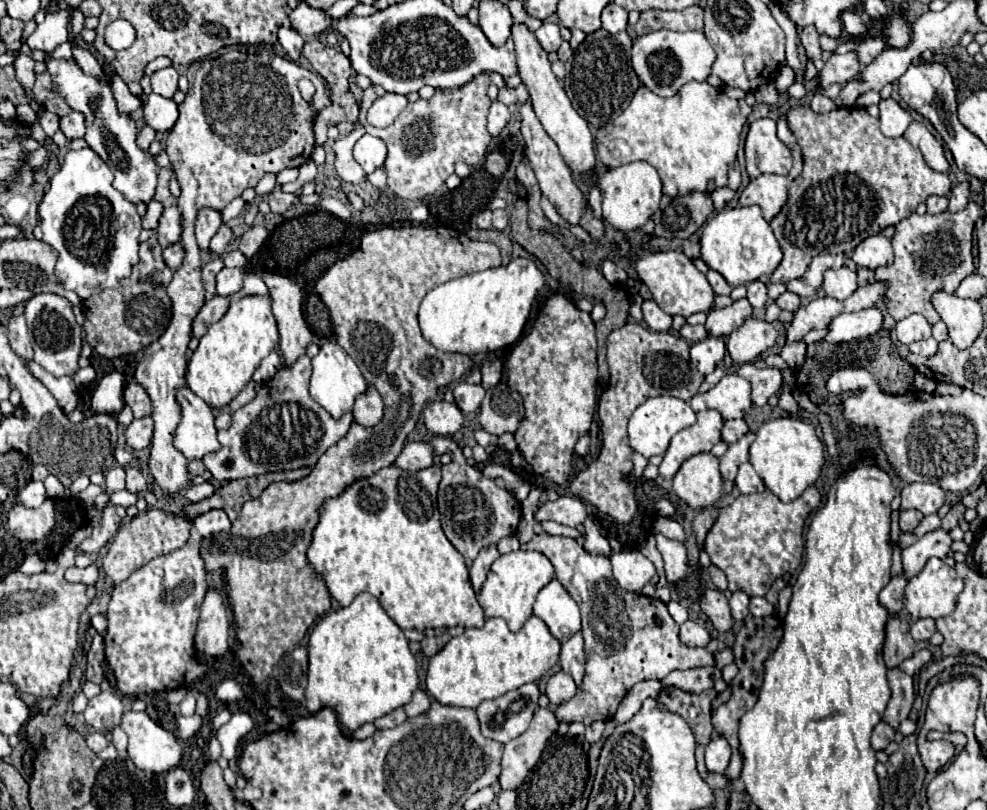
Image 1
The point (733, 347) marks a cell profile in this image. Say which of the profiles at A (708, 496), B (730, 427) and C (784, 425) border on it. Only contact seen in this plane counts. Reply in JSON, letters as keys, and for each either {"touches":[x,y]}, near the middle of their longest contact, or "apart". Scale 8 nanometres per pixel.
{"A":"apart","B":"apart","C":"apart"}

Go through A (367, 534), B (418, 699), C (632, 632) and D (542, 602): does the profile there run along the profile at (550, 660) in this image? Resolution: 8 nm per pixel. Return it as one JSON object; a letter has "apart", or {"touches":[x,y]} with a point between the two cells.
{"A":{"touches":[476,626]},"B":{"touches":[428,694]},"C":"apart","D":{"touches":[547,628]}}

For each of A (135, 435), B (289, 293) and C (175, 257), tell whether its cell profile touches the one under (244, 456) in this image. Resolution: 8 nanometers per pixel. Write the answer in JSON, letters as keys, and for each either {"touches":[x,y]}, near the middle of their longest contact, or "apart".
{"A":"apart","B":{"touches":[294,361]},"C":"apart"}

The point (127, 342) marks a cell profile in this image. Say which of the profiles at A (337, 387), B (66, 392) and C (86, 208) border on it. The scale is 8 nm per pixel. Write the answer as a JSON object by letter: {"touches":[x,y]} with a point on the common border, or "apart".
{"A":"apart","B":"apart","C":{"touches":[120,279]}}

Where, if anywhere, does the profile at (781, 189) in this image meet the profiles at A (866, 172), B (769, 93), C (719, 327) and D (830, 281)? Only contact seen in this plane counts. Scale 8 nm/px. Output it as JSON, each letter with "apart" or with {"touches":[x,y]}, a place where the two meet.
{"A":{"touches":[785,202]},"B":"apart","C":"apart","D":"apart"}

